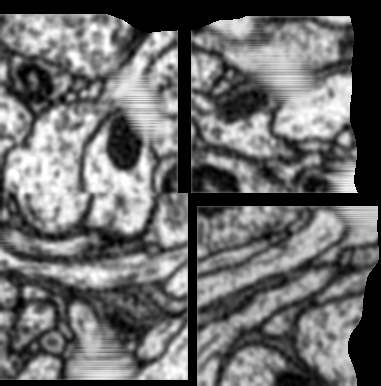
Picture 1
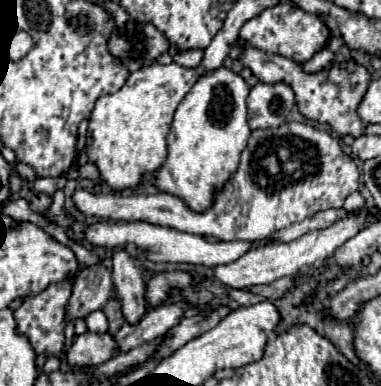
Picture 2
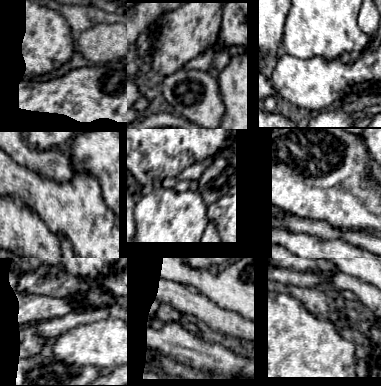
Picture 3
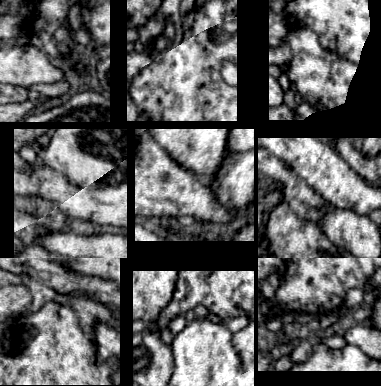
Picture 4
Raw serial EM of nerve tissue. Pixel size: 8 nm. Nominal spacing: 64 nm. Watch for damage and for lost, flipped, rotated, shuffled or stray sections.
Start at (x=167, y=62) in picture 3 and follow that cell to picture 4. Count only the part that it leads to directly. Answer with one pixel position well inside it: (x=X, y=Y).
(x=144, y=285)

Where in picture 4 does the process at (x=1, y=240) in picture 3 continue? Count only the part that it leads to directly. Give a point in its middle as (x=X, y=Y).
(x=347, y=230)

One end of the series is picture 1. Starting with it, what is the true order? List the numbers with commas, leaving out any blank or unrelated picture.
1, 2, 4, 3

